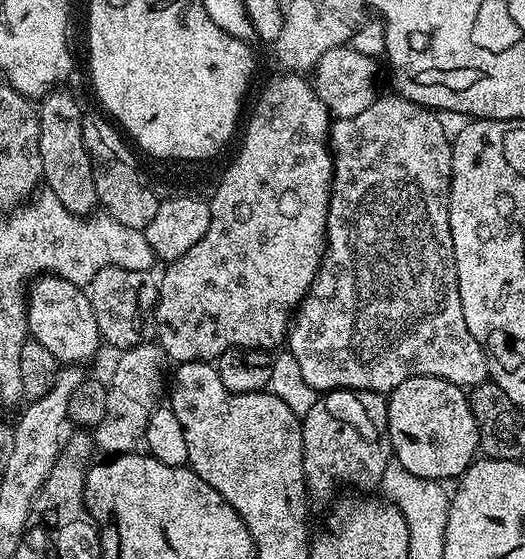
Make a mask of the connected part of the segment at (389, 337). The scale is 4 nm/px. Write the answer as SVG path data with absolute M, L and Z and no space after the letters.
M400 94L383 95L363 111L349 119L338 119L331 128L331 151L333 154L333 189L329 191L329 226L327 229L327 262L322 263L317 279L309 288L309 293L301 301L291 321L287 337L287 350L299 362L299 370L319 394L334 392L336 388L354 388L388 394L412 376L434 376L450 380L466 390L490 379L489 359L479 346L479 342L467 330L463 318L463 302L459 298L459 278L453 257L453 239L449 221L449 183L451 182L451 162L453 145L451 138L443 134L439 126L437 112L420 104L412 104Z

